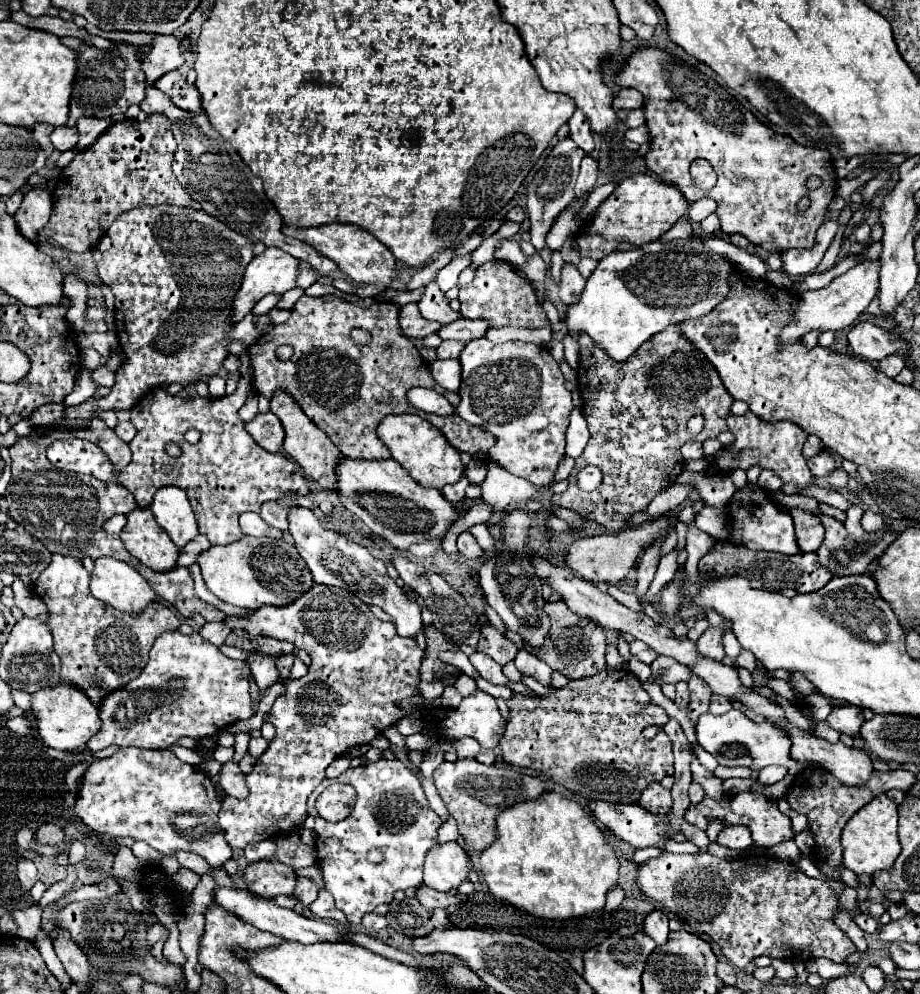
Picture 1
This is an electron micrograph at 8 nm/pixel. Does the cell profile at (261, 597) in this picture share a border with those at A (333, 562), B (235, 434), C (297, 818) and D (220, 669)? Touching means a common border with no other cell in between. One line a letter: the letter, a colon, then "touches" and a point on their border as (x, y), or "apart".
A: touches (302, 559)
B: touches (228, 543)
C: touches (284, 604)
D: apart

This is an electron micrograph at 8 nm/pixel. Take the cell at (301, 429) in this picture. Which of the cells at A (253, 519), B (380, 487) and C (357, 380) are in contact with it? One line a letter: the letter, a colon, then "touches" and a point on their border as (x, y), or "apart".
A: apart
B: touches (336, 473)
C: touches (310, 419)

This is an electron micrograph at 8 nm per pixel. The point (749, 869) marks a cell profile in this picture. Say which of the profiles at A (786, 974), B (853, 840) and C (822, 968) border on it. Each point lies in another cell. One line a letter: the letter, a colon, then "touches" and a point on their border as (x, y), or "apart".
A: touches (783, 959)
B: apart
C: touches (825, 957)

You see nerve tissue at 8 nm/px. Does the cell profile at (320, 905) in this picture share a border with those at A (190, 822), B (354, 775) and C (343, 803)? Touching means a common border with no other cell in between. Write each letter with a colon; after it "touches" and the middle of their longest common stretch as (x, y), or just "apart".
A: apart
B: touches (336, 906)
C: apart

